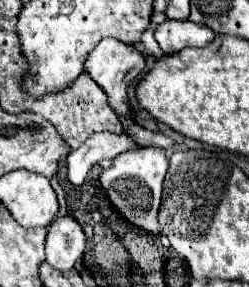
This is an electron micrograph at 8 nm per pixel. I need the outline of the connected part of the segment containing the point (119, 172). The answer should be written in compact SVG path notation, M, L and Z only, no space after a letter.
M142 147L120 153L120 157L112 161L112 167L102 171L98 181L110 205L128 225L142 229L154 237L160 237L162 233L158 225L158 209L160 209L160 193L166 171L168 171L168 159L164 151L158 147Z

